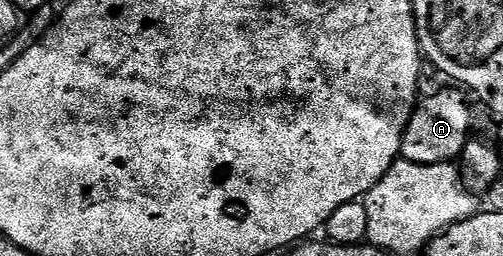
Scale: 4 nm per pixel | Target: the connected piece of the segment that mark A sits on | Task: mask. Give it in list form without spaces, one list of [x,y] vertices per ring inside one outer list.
[[[449,88],[453,89],[441,89],[418,100],[401,144],[402,158],[415,164],[447,164],[460,158],[465,144],[471,139],[473,109],[469,106],[470,98],[460,88]]]

